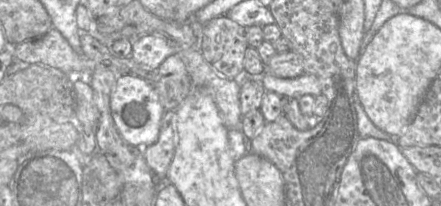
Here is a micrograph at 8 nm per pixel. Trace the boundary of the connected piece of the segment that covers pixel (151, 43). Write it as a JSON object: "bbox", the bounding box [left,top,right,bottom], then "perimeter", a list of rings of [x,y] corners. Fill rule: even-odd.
{"bbox":[131,35,175,69],"perimeter":[[[145,35],[132,42],[131,58],[140,66],[158,69],[175,49],[160,35]]]}

